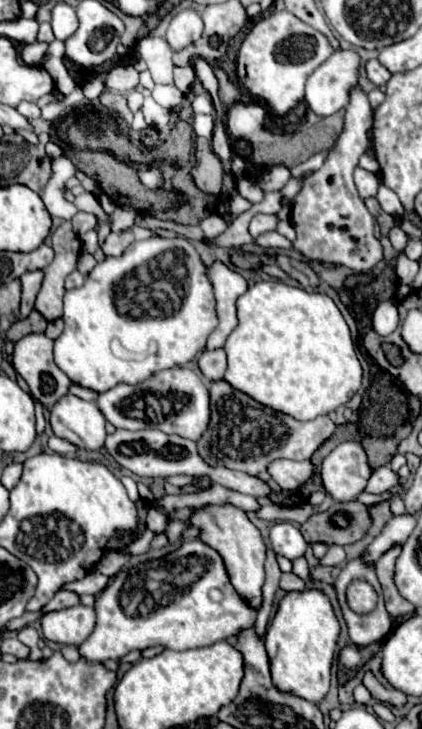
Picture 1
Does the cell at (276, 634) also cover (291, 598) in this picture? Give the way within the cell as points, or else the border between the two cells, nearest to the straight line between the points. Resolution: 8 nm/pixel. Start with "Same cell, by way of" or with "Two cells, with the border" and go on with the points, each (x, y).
Same cell, by way of (283, 616)

